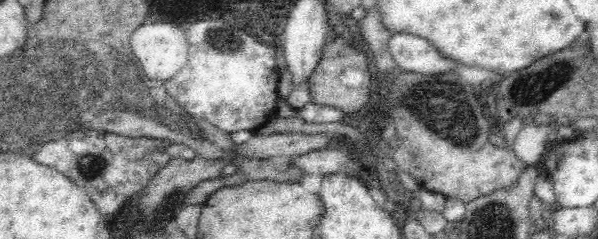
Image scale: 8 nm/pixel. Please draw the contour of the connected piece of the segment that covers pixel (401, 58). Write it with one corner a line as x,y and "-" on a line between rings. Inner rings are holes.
391,33
388,49
395,63
405,71
439,75
457,69
453,61
441,57
435,46
417,35

